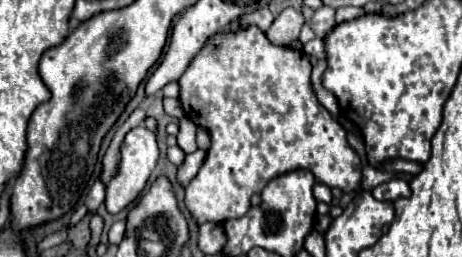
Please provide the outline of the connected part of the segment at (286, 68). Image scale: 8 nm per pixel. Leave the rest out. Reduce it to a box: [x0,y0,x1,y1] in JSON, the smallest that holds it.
[179,26,361,224]

